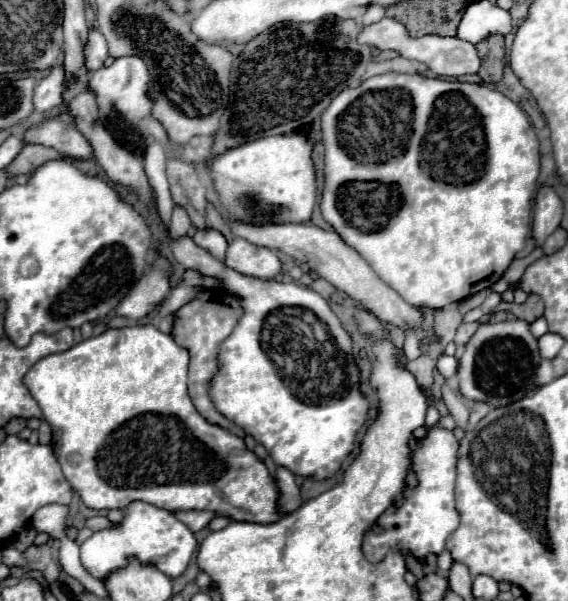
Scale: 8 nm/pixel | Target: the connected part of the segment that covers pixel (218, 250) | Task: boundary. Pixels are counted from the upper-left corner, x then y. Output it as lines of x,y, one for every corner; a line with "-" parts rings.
199,230
193,236
193,242
201,248
205,248
207,252
211,252
215,258
225,260
225,250
227,250
227,242
225,238
217,232
217,230

